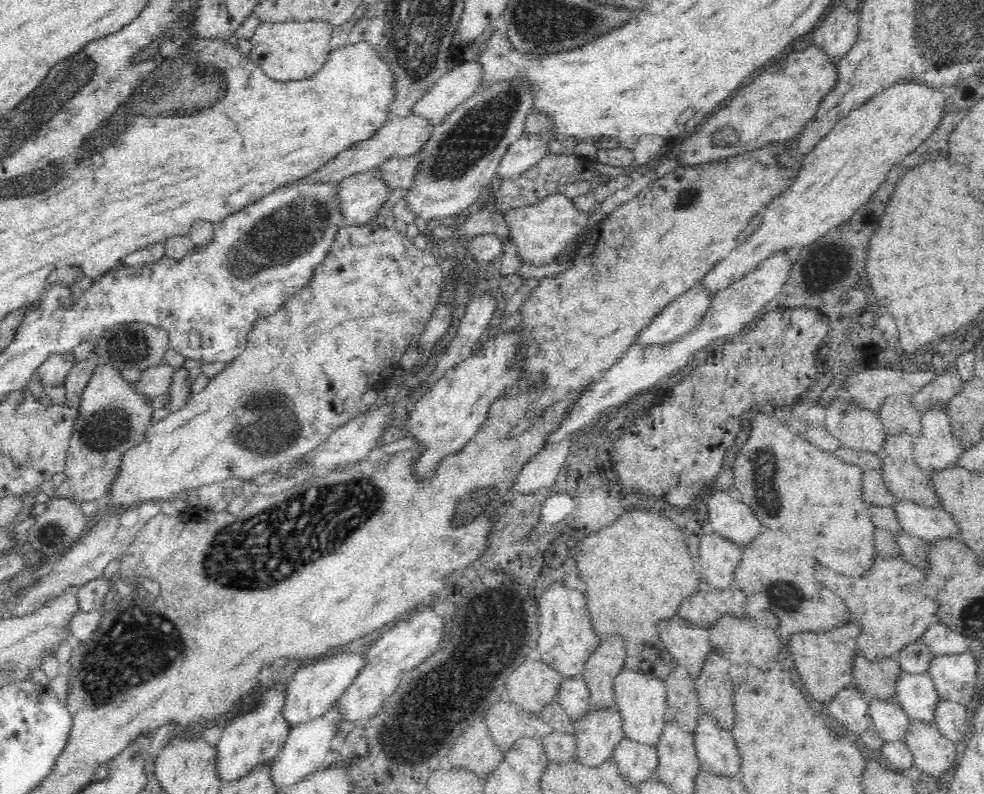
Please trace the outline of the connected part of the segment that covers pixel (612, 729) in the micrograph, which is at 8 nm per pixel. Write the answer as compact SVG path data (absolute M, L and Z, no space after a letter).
M615 707L588 708L582 715L575 718L574 728L576 728L576 758L582 760L588 766L597 767L604 762L611 760L611 754L614 747L625 734L622 728L621 714Z

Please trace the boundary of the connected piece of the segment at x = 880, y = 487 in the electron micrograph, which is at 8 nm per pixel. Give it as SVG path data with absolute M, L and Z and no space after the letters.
M867 452L876 456L874 464L866 466L866 470L862 470L862 490L860 490L860 498L866 504L866 508L878 506L883 508L892 508L895 504L895 497L889 493L883 481L883 464L880 453Z

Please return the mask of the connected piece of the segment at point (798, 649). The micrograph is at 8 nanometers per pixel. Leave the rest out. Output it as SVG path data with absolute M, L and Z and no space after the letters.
M847 624L844 627L833 629L826 634L814 634L814 632L798 632L798 634L792 634L788 638L788 646L790 646L790 658L796 666L796 672L800 674L802 682L804 682L804 688L806 692L818 700L818 702L824 702L828 698L832 698L834 692L840 690L840 688L846 688L850 686L852 680L852 658L856 655L856 646L861 642L856 642L861 635L861 627Z

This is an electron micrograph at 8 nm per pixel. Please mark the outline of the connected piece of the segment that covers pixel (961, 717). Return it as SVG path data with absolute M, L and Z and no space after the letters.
M939 698L934 716L939 731L954 743L960 742L967 734L966 702Z

